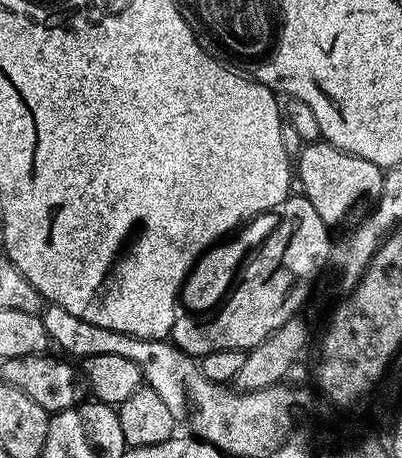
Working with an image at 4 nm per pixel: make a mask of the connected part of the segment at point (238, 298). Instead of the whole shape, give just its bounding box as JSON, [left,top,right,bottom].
[170,196,334,359]

